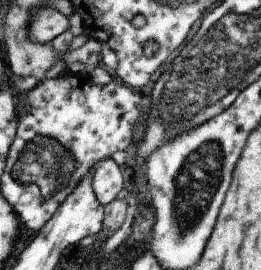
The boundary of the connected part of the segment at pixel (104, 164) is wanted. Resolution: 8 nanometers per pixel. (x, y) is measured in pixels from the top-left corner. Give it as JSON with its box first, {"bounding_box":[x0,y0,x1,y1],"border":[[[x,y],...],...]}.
{"bounding_box":[93,159,126,205],"border":[[[104,159],[97,165],[93,186],[98,201],[101,201],[102,205],[108,205],[108,203],[116,200],[120,191],[124,189],[124,183],[126,183],[126,179],[124,179],[122,167],[114,159]]]}

